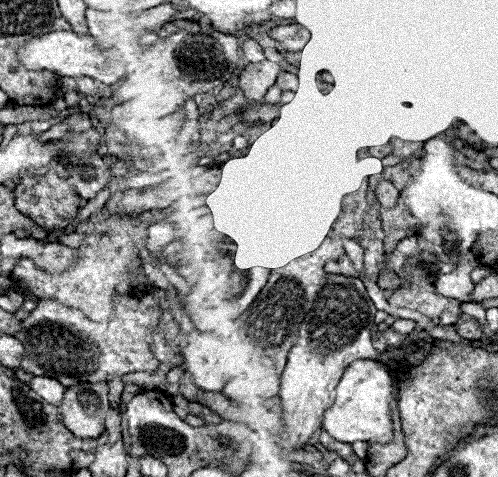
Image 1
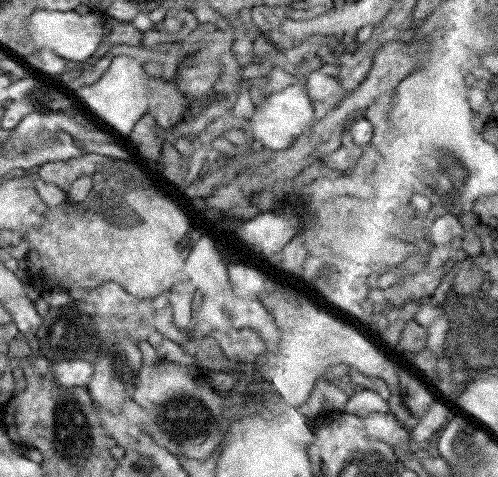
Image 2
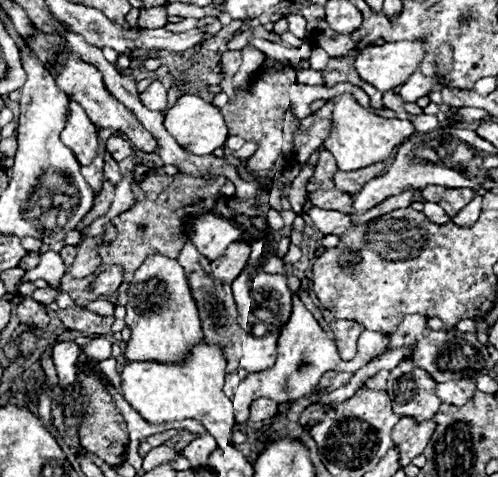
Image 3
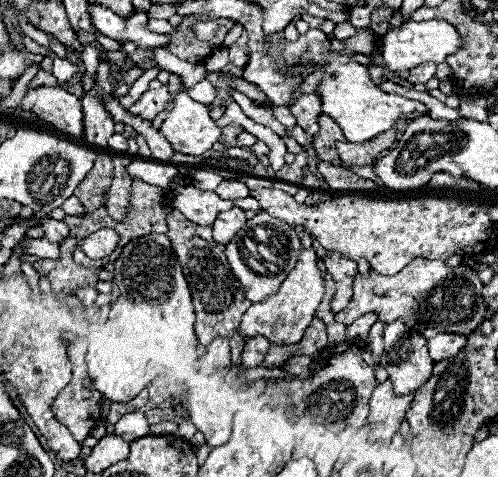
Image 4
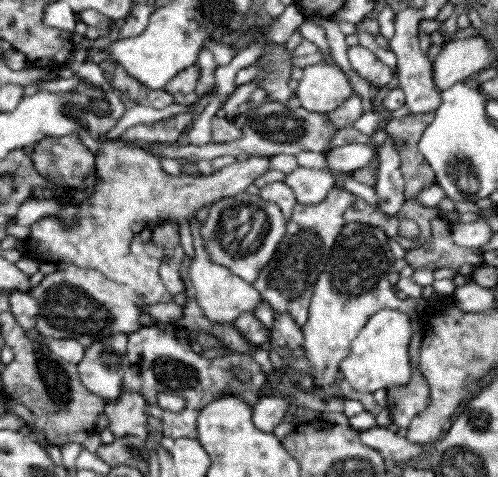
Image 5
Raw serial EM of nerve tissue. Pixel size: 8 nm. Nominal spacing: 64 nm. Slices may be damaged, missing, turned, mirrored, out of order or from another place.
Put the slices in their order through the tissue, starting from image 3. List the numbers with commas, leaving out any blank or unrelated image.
3, 2, 4, 5, 1

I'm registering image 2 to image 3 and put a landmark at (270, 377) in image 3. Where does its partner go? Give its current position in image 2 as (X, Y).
(238, 308)

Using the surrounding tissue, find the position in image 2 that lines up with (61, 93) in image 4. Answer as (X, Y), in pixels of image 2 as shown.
(422, 74)

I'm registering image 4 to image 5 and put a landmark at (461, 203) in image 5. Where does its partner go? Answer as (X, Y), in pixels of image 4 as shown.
(47, 214)

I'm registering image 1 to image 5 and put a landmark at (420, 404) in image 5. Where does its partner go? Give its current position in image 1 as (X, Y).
(398, 454)

